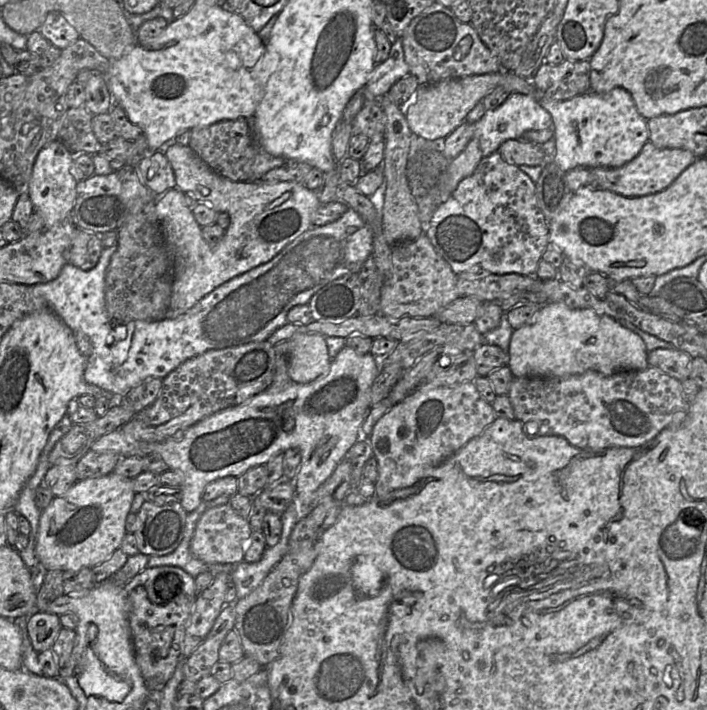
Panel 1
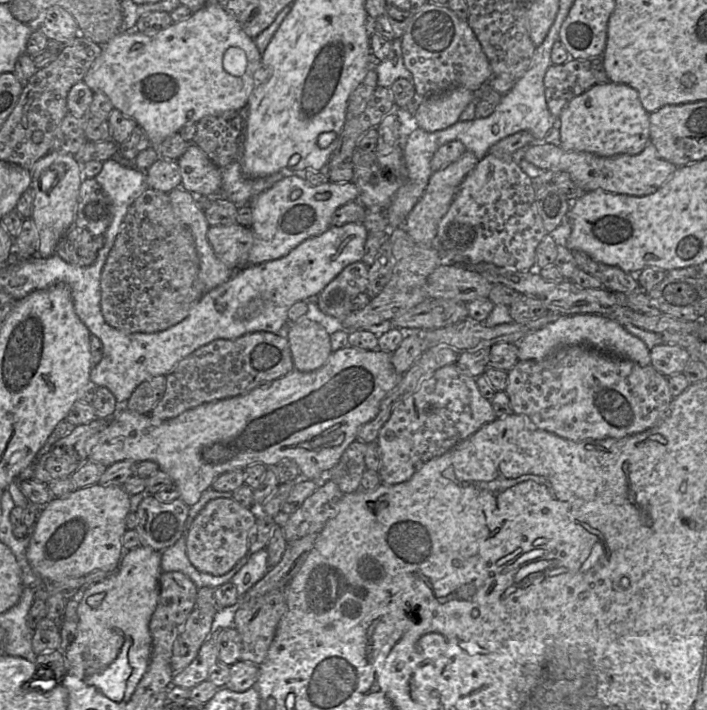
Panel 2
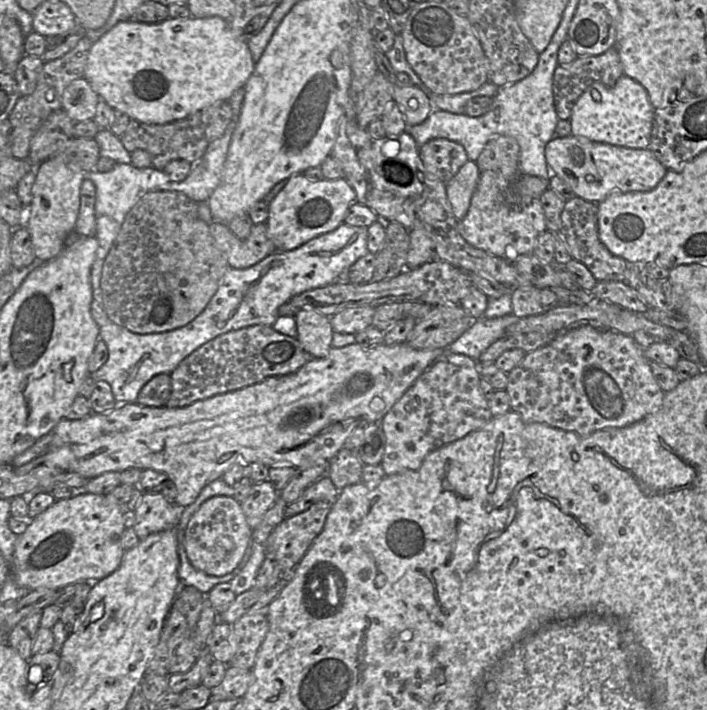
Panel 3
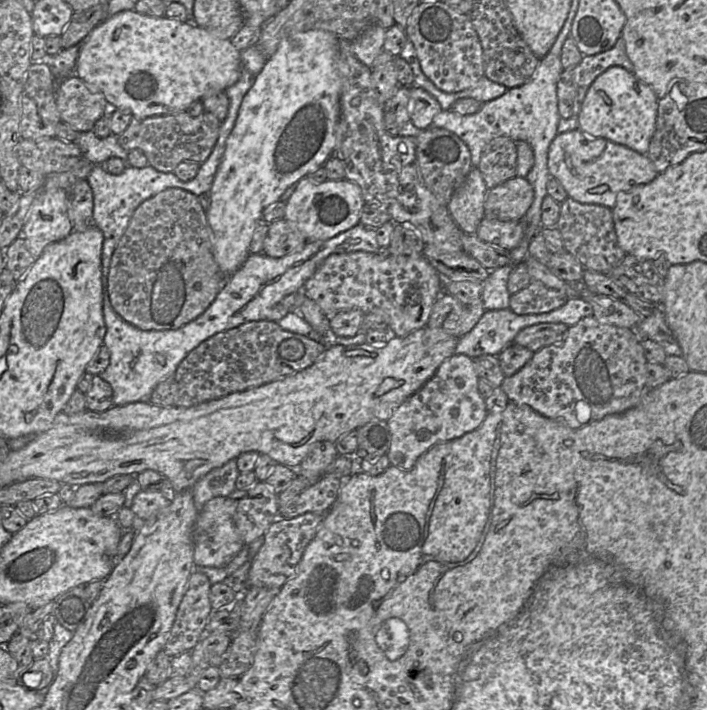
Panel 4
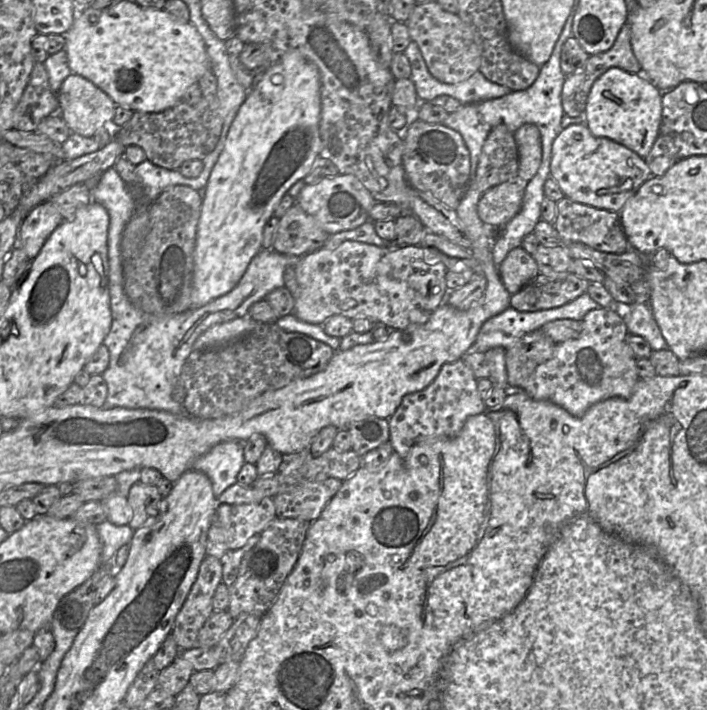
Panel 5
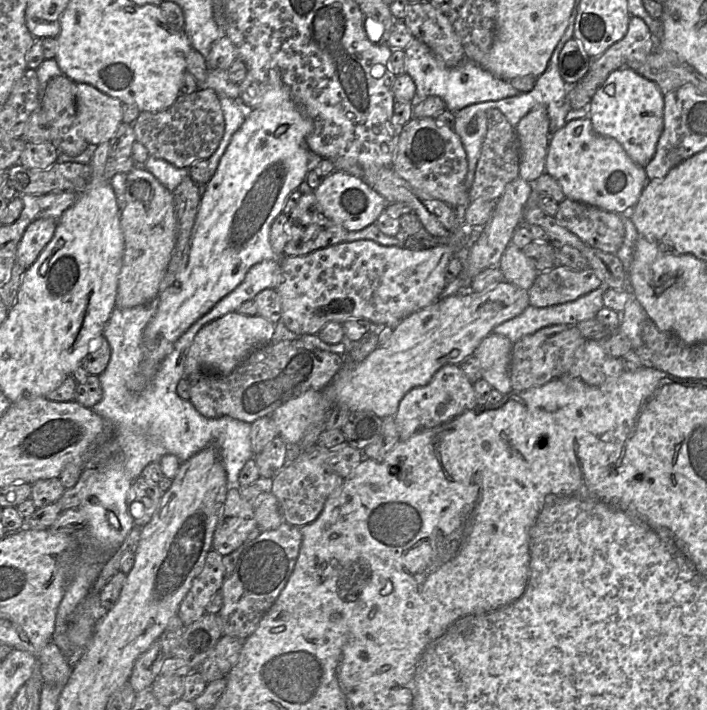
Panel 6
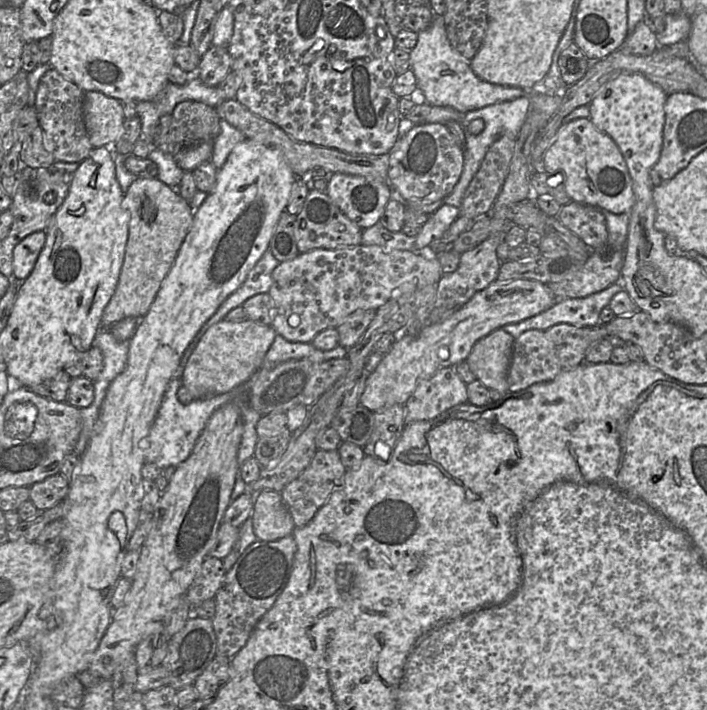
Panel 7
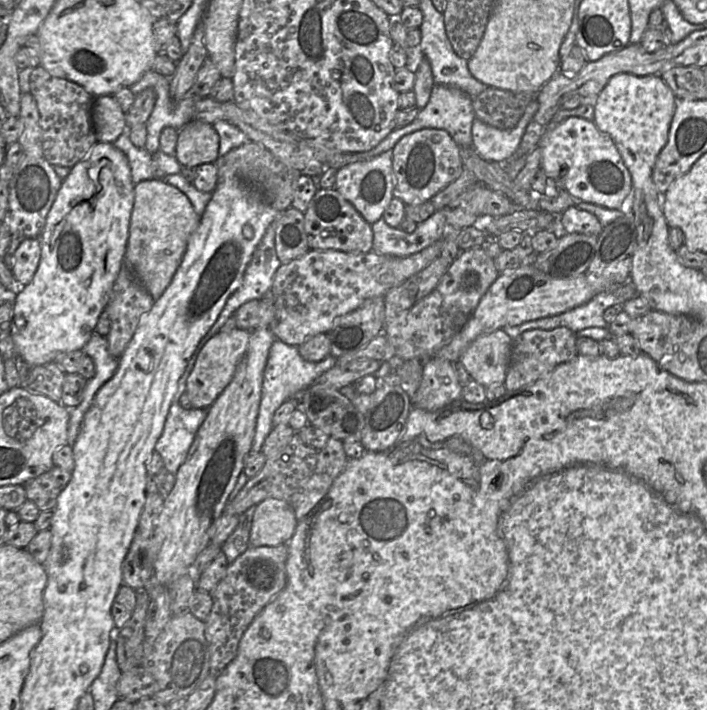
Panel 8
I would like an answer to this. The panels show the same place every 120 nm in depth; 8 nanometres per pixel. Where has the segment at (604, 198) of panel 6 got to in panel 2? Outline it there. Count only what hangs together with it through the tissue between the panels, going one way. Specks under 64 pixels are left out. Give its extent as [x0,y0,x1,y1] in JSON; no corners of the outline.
[512,142,678,196]

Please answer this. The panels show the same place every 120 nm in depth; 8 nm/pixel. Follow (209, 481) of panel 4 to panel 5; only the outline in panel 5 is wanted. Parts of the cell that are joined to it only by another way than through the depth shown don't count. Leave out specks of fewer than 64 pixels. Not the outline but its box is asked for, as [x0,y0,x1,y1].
[192,441,245,498]

